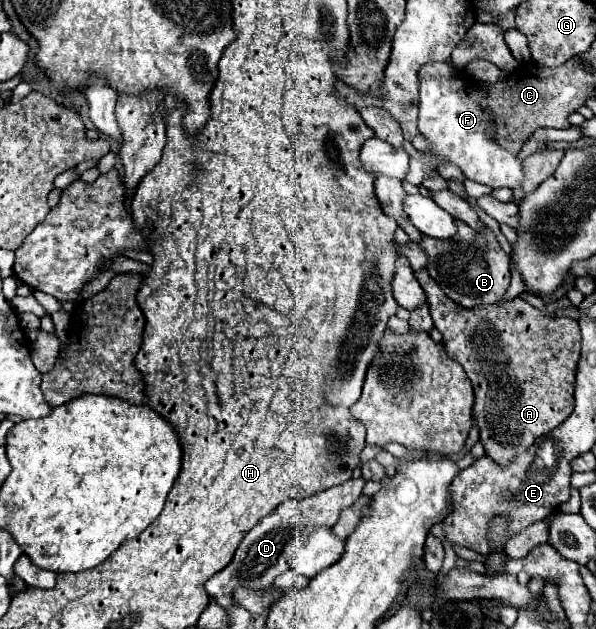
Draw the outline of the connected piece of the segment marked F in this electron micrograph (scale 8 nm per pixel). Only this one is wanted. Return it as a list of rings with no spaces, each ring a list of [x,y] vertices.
[[[426,77],[420,81],[420,99],[418,129],[430,141],[432,153],[436,155],[436,165],[418,163],[418,159],[410,159],[410,171],[406,173],[406,181],[412,185],[420,185],[426,177],[436,173],[440,163],[454,163],[462,169],[468,179],[484,183],[492,189],[496,187],[518,187],[524,179],[522,163],[516,155],[508,153],[504,147],[496,143],[496,139],[488,133],[488,121],[492,121],[488,109],[488,97],[478,87],[470,87],[466,91],[464,77],[452,79],[436,79]]]

